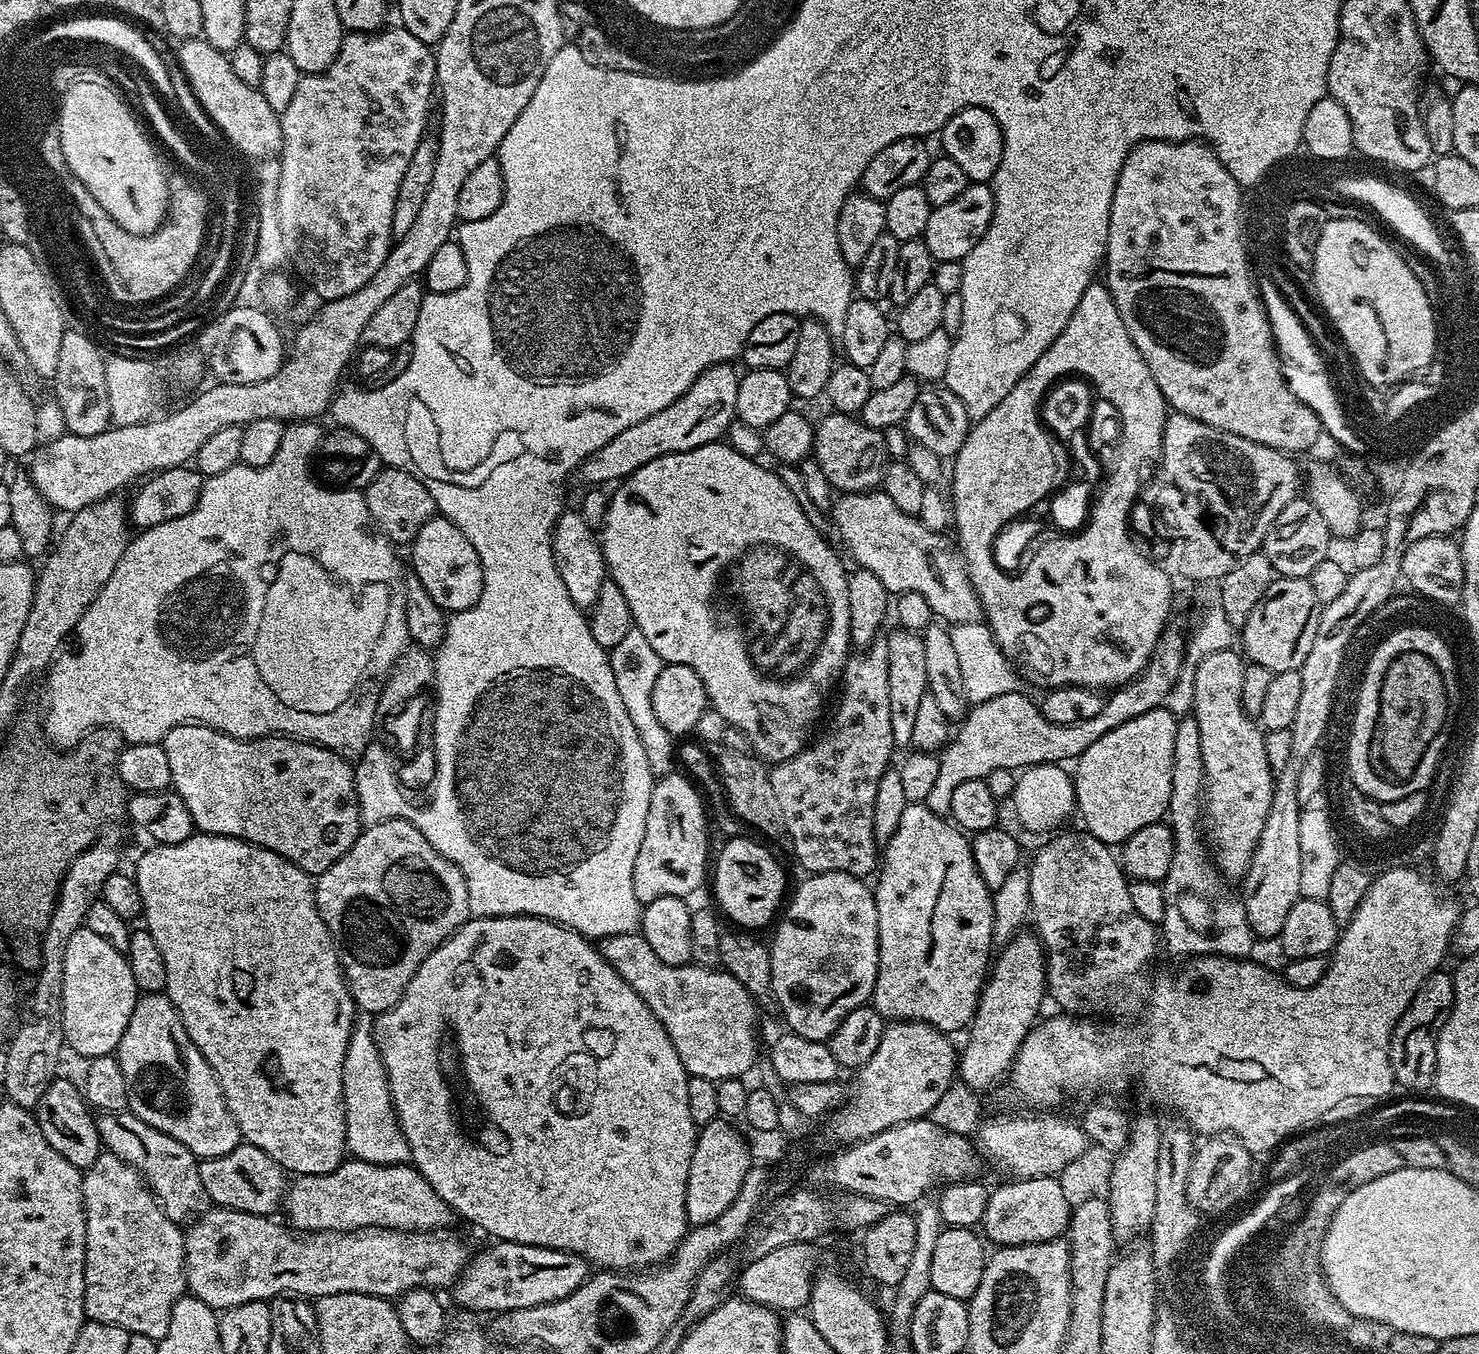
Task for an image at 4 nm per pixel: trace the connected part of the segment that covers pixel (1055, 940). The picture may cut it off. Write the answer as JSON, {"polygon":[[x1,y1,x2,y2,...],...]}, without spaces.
{"polygon":[[1087,830,1066,831,1048,838,1053,840,1046,841,1037,850,1032,866,1027,867,1032,903,1030,916,1034,924,1036,920,1035,935,1044,945,1044,969,1048,975,1046,992,1050,1000,1064,1014,1096,1014,1092,1012,1106,1011,1127,994,1128,988,1139,982,1140,975,1156,956,1158,928,1134,910,1128,889,1130,880,1124,875,1117,853]]}

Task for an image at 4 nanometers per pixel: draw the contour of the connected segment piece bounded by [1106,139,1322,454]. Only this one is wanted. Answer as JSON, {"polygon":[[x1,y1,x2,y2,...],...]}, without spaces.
{"polygon":[[1147,140,1134,146,1118,174,1118,182,1114,186,1114,194,1110,202,1110,234,1108,235,1108,254,1106,257,1106,283,1114,302,1118,306,1118,314,1122,314,1122,322,1126,322,1126,330,1130,330,1130,338,1134,346,1142,354,1146,366,1150,366,1150,374,1154,374,1154,382,1158,382,1158,390,1162,390,1164,403,1172,412,1181,412,1206,426,1214,426,1218,430,1226,430,1230,434,1238,434,1238,438,1246,438,1250,442,1258,442,1262,446,1270,446,1279,452,1297,454,1312,448,1316,439,1322,436,1320,418,1306,402,1302,402,1290,390,1283,376,1281,358,1276,351,1275,340,1271,334,1270,322,1265,311,1259,310,1255,292,1252,292,1248,276,1254,271,1253,265,1244,261,1249,249,1244,246,1240,237,1240,183,1233,178,1230,170,1222,166,1211,144,1194,140]]}

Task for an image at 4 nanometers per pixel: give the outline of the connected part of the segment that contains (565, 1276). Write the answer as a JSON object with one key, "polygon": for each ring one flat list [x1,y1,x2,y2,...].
{"polygon":[[509,1240,493,1245,493,1248,482,1249,477,1256,475,1253,460,1273,460,1279,450,1288,453,1298,472,1312,499,1314,549,1304,574,1294,590,1275,588,1261,573,1252,515,1244]]}

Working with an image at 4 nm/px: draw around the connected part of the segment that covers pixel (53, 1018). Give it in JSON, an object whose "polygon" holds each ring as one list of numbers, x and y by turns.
{"polygon":[[97,839,95,844,78,854,74,862,66,870,64,881,60,883,60,894,56,897,56,908,52,912,52,917,47,928,42,933,40,946,40,967,35,973,36,985,32,988,32,997,28,1000,28,1009,24,1012,24,1021,20,1024,20,1029,11,1033,7,1041,8,1053,4,1056,4,1092,9,1101,23,1108,35,1109,36,1103,46,1094,46,1090,52,1085,53,1080,57,1079,58,1072,56,1067,60,1064,60,1048,65,1047,64,1042,64,1021,61,1020,62,1014,62,986,64,985,64,963,66,962,66,942,74,935,74,930,78,930,87,921,90,906,101,899,104,895,106,878,114,874,120,867,120,852,116,849,116,844,112,840]]}

